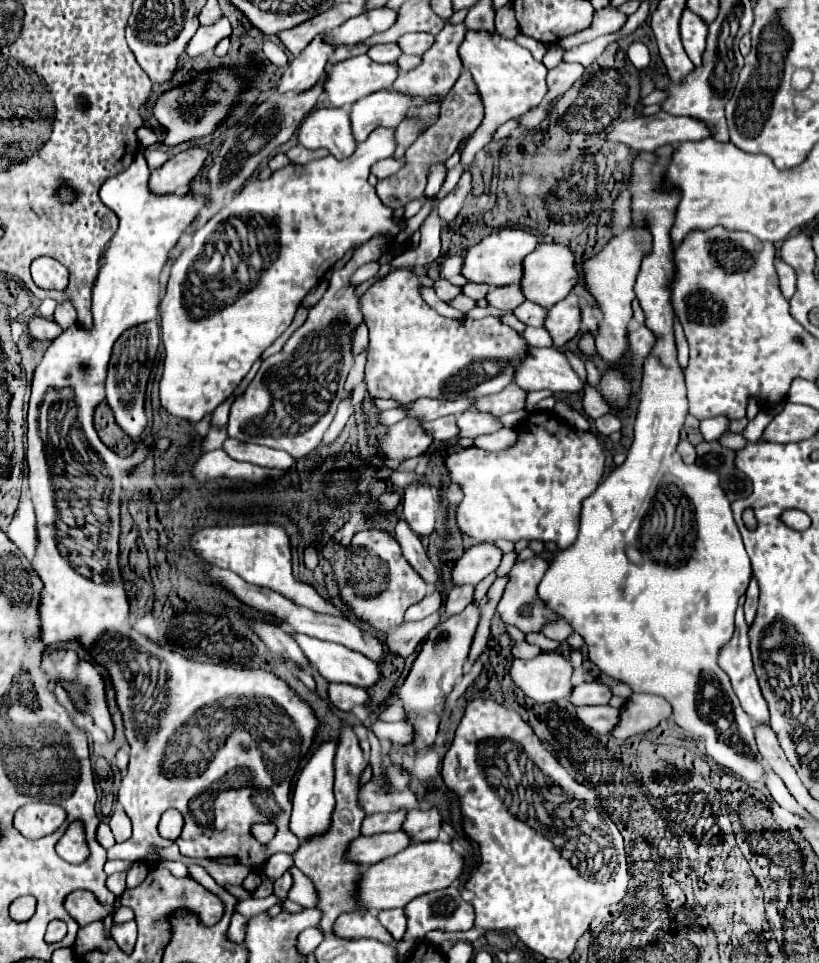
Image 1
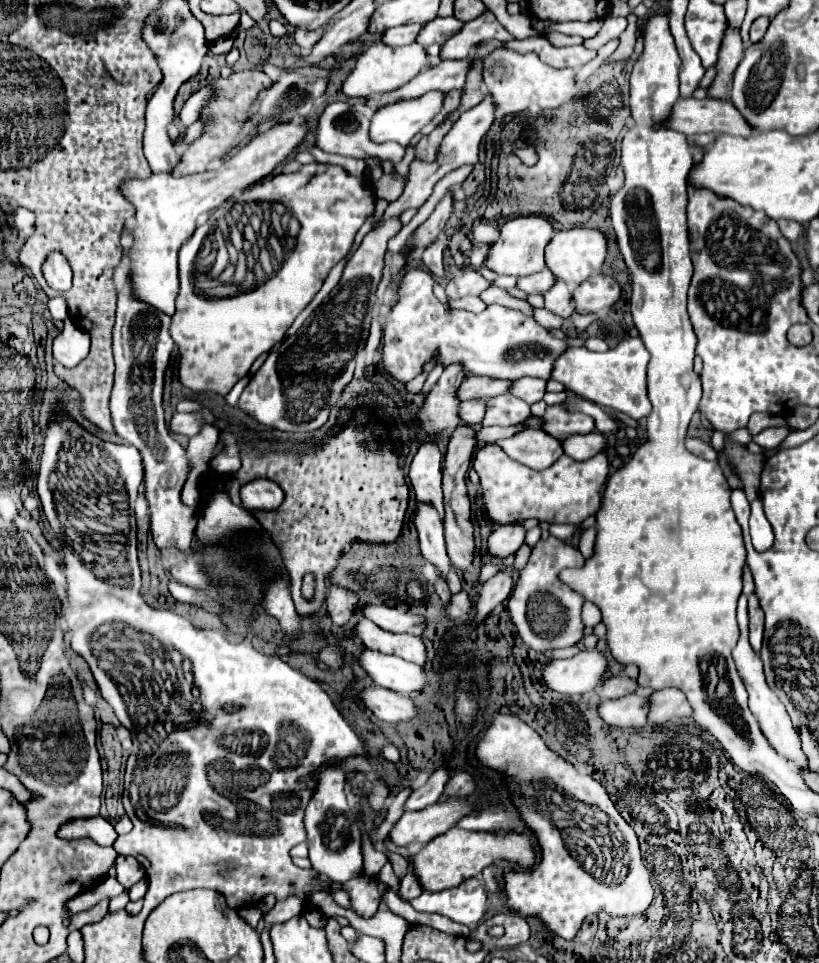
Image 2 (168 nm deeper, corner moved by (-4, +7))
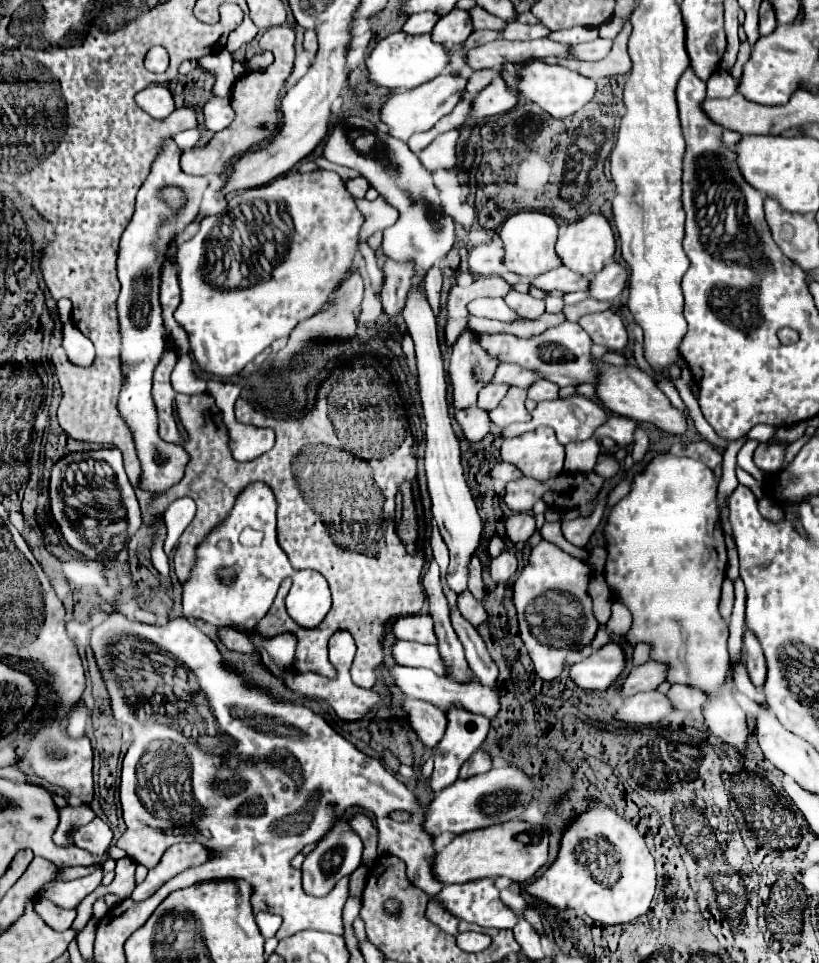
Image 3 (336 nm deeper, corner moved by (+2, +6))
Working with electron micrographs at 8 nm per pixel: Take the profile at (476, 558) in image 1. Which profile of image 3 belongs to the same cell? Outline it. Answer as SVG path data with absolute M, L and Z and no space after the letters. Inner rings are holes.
M516 513L516 515L510 515L504 521L504 529L506 529L504 537L510 543L514 543L514 545L524 543L534 533L534 529L536 529L534 517L532 517L532 513Z

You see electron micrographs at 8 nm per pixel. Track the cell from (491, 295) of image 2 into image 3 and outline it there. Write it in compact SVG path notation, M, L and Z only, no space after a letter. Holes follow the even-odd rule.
M510 291L504 297L504 301L510 309L514 309L524 319L538 319L544 313L544 299L532 299L530 295L518 291Z

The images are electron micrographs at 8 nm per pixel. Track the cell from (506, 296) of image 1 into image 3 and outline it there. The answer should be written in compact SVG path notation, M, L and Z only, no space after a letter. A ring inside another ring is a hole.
M558 267L534 277L530 281L530 287L538 287L542 291L572 293L572 291L580 291L580 283L582 283L582 291L586 291L586 285L588 285L586 277L578 277L578 273L570 273L570 269L566 267Z

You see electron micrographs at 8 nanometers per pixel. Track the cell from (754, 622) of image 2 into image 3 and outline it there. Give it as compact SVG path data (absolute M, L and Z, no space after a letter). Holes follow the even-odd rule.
M744 629L744 651L746 651L746 669L756 687L764 685L766 679L766 661L762 647L750 629Z

